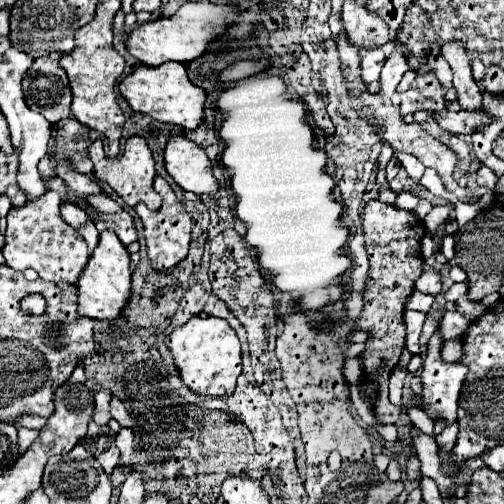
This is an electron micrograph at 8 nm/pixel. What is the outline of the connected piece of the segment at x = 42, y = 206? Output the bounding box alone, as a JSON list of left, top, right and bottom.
[1,192,89,284]

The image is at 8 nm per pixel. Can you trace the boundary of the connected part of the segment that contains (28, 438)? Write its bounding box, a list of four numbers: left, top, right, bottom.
[19,428,39,454]

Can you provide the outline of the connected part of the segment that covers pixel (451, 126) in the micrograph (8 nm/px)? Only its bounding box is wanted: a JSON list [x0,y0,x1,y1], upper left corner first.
[435,110,491,136]

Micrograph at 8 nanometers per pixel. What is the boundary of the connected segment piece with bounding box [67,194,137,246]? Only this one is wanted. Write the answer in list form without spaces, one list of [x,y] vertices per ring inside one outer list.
[[[69,194],[67,200],[73,202],[75,206],[79,206],[79,208],[87,210],[87,214],[93,218],[93,222],[97,224],[99,230],[105,230],[105,228],[107,228],[107,230],[113,230],[125,246],[137,240],[137,232],[135,232],[133,218],[131,218],[125,210],[115,212],[115,214],[103,214],[103,212],[97,212],[91,204],[87,204],[87,200],[75,198],[75,194]]]

